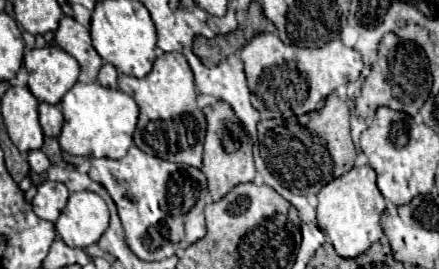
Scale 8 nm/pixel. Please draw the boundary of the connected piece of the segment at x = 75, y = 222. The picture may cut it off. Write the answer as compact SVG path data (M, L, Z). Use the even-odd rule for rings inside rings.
M74 192L56 220L56 232L68 246L86 248L108 228L108 206L94 192Z

